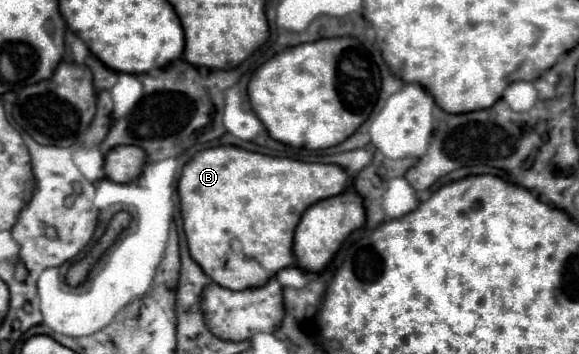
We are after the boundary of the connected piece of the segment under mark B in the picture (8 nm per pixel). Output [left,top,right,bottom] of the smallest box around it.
[178,147,346,291]

